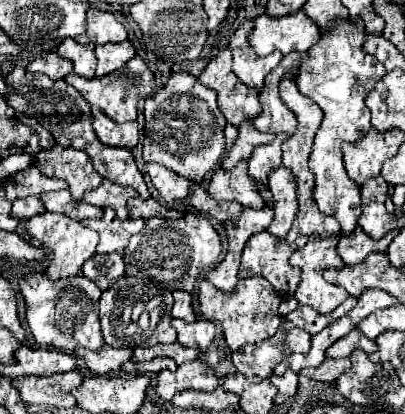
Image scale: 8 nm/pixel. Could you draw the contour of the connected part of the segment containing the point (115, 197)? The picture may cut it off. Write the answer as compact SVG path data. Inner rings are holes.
M104 180L96 190L90 190L84 194L84 202L100 206L100 208L110 206L120 216L120 220L126 220L128 218L126 202L128 202L128 198L134 198L134 196L138 196L138 194L132 188L122 188L122 186L116 186L116 184L110 184L108 180Z

